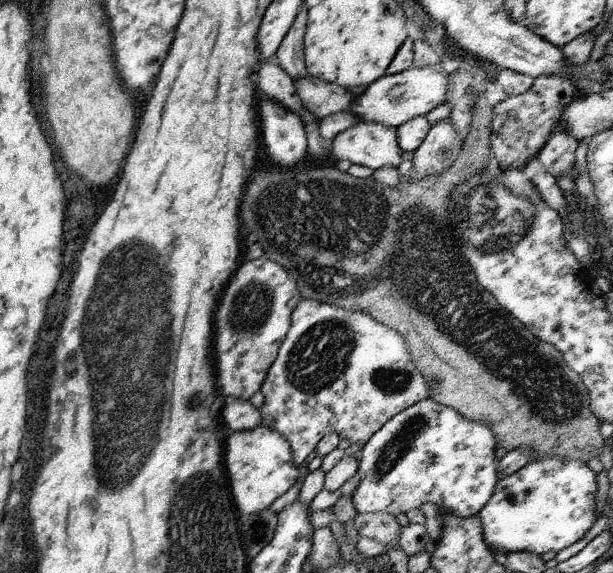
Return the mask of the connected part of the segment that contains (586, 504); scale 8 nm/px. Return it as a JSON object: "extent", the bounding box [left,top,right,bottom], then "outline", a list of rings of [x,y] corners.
{"extent":[477,458,595,556],"outline":[[[541,458],[537,462],[527,462],[521,470],[515,474],[503,478],[497,482],[495,492],[491,500],[483,506],[483,510],[477,514],[483,522],[483,542],[489,546],[491,552],[503,552],[505,556],[515,552],[527,552],[541,556],[543,552],[559,552],[589,532],[589,528],[595,524],[595,476],[585,462],[565,462],[561,458]]]}

